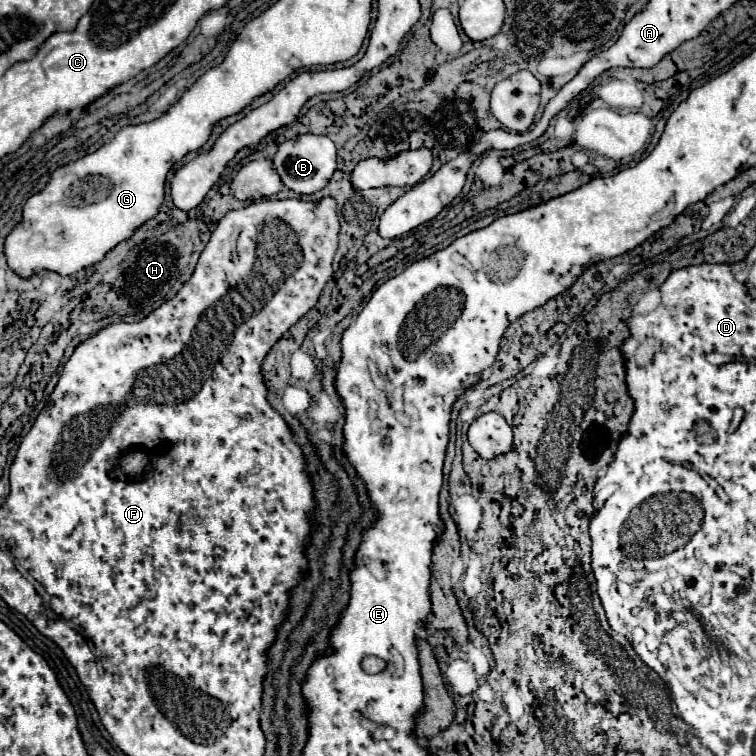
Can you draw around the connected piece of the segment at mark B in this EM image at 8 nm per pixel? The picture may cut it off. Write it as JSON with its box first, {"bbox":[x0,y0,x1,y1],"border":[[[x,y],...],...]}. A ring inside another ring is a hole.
{"bbox":[271,134,337,194],"border":[[[305,134],[295,140],[283,142],[271,160],[287,188],[291,188],[299,194],[313,194],[317,190],[323,190],[327,186],[327,182],[331,180],[335,166],[337,166],[337,152],[335,152],[335,144],[331,142],[331,138]]]}

